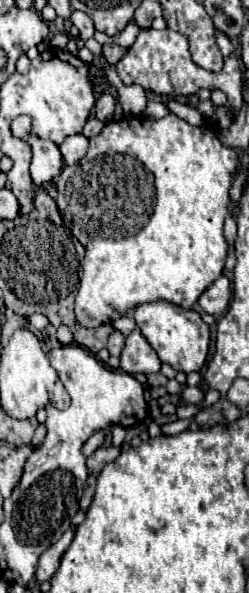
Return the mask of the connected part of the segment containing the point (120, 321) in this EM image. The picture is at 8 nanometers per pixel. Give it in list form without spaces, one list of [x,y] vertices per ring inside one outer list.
[[[125,314],[123,318],[117,318],[117,320],[109,320],[109,324],[111,324],[113,328],[117,328],[119,332],[123,332],[125,336],[135,330],[135,320],[133,320],[129,314]]]

